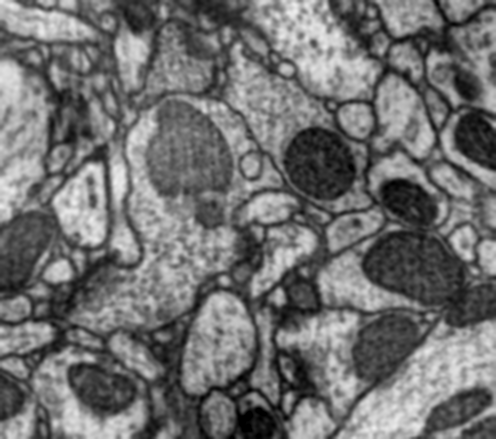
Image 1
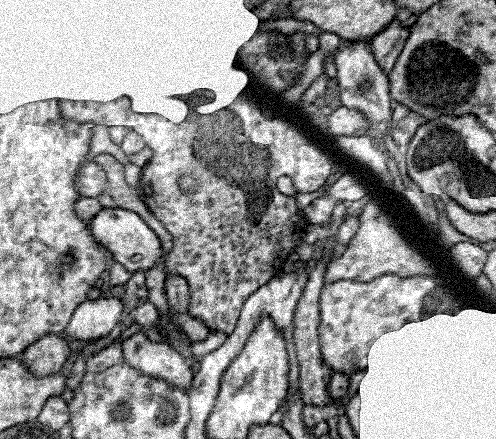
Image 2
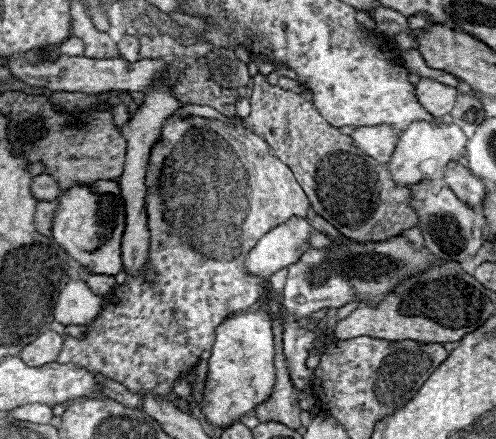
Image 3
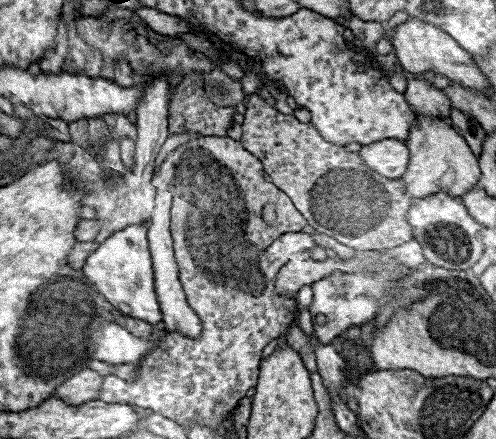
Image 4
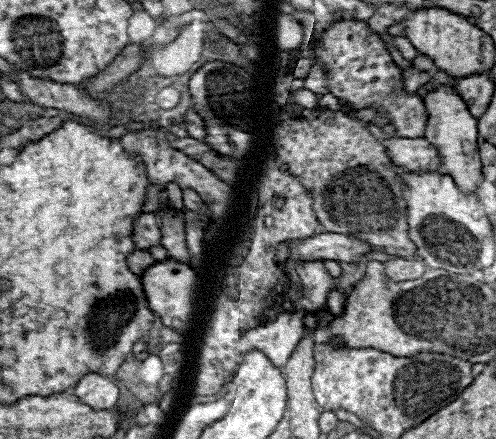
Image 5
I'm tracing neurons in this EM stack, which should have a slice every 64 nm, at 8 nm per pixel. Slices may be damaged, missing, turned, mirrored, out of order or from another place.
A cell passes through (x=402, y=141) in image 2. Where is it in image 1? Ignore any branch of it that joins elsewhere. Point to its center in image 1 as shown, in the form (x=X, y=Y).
(x=439, y=109)

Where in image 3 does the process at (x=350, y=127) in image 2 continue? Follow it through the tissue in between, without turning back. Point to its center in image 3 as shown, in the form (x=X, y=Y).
(x=378, y=141)

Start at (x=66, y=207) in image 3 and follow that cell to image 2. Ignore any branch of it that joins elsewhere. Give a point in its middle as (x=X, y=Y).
(x=122, y=231)

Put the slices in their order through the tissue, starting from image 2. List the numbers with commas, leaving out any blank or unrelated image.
2, 5, 1, 4, 3

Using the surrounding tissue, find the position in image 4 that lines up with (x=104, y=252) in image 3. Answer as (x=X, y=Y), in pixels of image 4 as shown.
(x=137, y=297)

